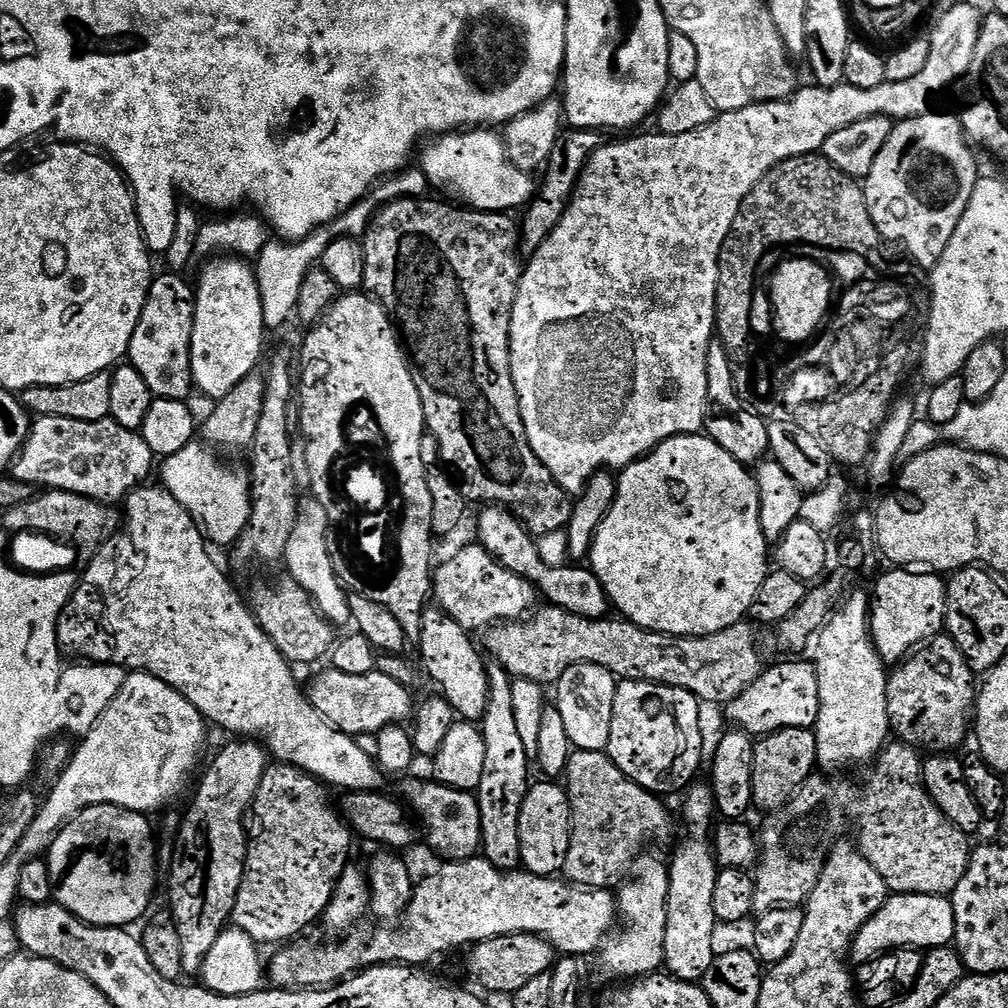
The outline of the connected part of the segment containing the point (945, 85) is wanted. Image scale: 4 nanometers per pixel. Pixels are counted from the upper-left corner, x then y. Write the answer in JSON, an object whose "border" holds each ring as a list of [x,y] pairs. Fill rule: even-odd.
{"border":[[[956,4],[948,8],[940,16],[940,21],[932,28],[932,36],[927,37],[930,46],[930,58],[926,58],[926,67],[914,78],[906,78],[906,82],[894,82],[874,86],[871,90],[858,90],[858,86],[850,86],[843,82],[832,88],[811,86],[801,87],[786,100],[771,100],[765,104],[751,104],[742,110],[716,114],[713,120],[698,126],[689,132],[665,136],[632,136],[629,140],[620,140],[617,144],[601,143],[593,156],[588,157],[588,164],[580,175],[580,181],[572,192],[568,209],[562,214],[562,220],[542,242],[540,249],[531,253],[532,260],[523,265],[520,281],[516,287],[514,310],[510,314],[510,370],[514,378],[514,390],[518,390],[518,402],[522,410],[522,422],[526,426],[526,438],[538,454],[538,458],[550,470],[554,482],[562,486],[569,494],[583,493],[592,475],[601,470],[623,470],[641,456],[653,452],[663,440],[675,436],[691,436],[699,433],[704,426],[704,415],[708,399],[706,398],[706,358],[710,346],[714,342],[716,331],[716,287],[718,286],[718,262],[720,251],[734,226],[734,218],[739,214],[745,198],[758,186],[758,182],[772,167],[783,160],[810,156],[819,153],[824,147],[826,138],[834,134],[834,130],[842,130],[846,126],[854,126],[854,122],[862,122],[862,118],[886,116],[893,122],[909,120],[915,116],[925,116],[937,107],[936,99],[943,92],[948,92],[956,83],[967,77],[970,66],[974,62],[974,46],[978,46],[978,34],[982,23],[982,12],[972,4]]]}

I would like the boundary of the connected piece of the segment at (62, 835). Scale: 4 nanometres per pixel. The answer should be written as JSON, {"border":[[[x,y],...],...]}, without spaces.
{"border":[[[95,804],[64,825],[46,853],[55,903],[68,909],[79,920],[97,924],[99,928],[132,926],[128,924],[134,923],[140,915],[143,917],[149,911],[148,903],[156,888],[156,852],[152,849],[152,828],[148,820],[147,815],[139,812]]]}

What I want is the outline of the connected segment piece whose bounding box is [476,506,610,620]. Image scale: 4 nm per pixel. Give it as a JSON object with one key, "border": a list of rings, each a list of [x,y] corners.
{"border":[[[488,506],[483,509],[480,521],[476,524],[476,532],[480,547],[496,559],[506,570],[518,574],[523,580],[530,581],[537,593],[544,596],[549,605],[561,608],[570,614],[578,614],[578,618],[590,618],[591,620],[603,620],[609,615],[610,605],[604,584],[598,582],[598,578],[588,566],[565,566],[555,568],[546,566],[538,554],[538,546],[531,532],[512,515],[506,508]]]}

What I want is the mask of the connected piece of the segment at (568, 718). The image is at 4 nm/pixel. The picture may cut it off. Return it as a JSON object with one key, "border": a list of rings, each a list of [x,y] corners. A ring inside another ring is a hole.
{"border":[[[579,664],[570,666],[566,674],[554,685],[556,700],[554,706],[562,714],[568,741],[576,750],[604,752],[610,742],[610,718],[614,710],[614,694],[618,691],[618,681],[602,666]]]}

